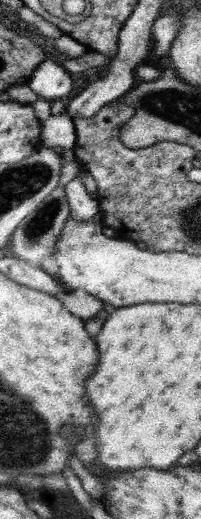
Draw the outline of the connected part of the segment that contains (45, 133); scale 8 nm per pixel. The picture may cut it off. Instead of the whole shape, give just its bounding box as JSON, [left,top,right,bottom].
[40,112,77,150]

